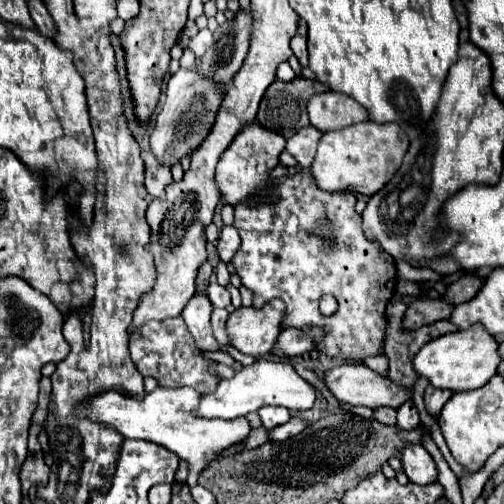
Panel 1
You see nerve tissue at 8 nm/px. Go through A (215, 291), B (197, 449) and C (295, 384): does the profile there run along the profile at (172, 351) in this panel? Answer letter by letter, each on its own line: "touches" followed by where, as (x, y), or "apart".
A: apart
B: touches (181, 386)
C: touches (213, 390)

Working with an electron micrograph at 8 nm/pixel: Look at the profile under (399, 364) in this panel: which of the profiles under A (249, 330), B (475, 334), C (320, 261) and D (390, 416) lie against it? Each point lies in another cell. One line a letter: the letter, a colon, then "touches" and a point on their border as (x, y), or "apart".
A: apart
B: touches (417, 352)
C: touches (386, 325)
D: apart

